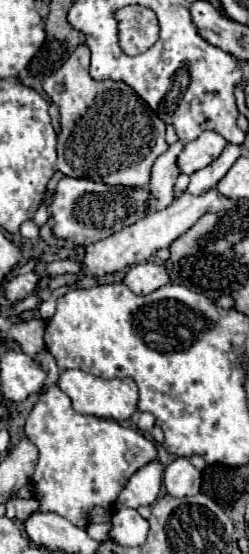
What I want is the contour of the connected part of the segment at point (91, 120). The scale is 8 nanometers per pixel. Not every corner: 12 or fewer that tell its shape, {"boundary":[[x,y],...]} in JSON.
{"boundary":[[78,45],[44,81],[56,169],[146,187],[166,125]]}

